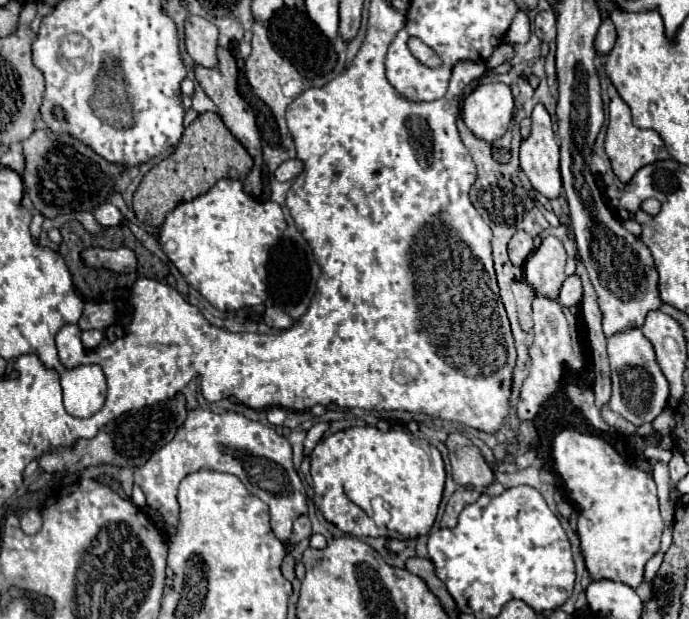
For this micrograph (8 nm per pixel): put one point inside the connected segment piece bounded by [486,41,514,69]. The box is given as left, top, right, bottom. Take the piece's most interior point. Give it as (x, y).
(505, 52)

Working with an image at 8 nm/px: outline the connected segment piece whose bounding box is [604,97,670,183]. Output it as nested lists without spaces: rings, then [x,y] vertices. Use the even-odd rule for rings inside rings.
[[[614,97],[610,101],[608,111],[610,111],[610,123],[608,123],[608,129],[606,129],[604,147],[606,147],[606,155],[610,157],[612,169],[622,183],[628,183],[634,177],[634,173],[638,169],[642,169],[644,165],[650,165],[650,163],[656,163],[656,161],[662,161],[662,159],[670,159],[670,153],[668,153],[664,141],[660,139],[660,135],[656,131],[634,127],[632,117],[630,117],[630,107],[620,97]]]

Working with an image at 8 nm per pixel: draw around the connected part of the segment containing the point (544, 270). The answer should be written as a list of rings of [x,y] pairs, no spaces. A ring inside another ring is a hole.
[[[554,235],[544,237],[542,245],[524,263],[526,283],[532,285],[532,289],[538,291],[540,295],[556,299],[558,289],[566,279],[564,261],[566,249],[560,243],[560,239],[556,239]]]

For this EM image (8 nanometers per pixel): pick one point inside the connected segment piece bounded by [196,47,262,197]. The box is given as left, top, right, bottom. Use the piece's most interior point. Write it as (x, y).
(219, 84)

